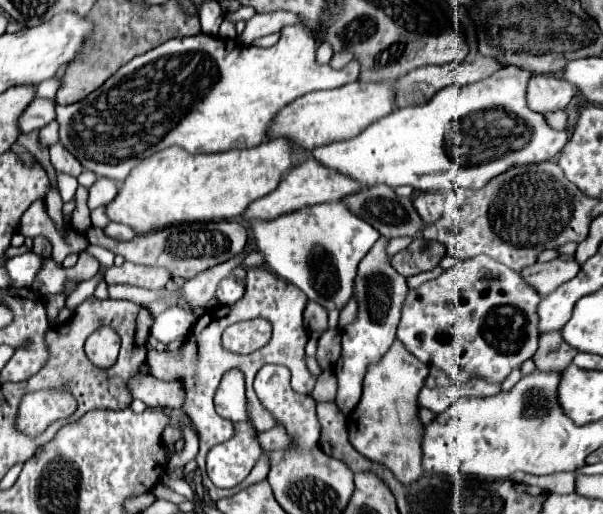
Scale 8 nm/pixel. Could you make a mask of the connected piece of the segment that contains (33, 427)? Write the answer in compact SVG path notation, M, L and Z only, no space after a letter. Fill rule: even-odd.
M41 389L27 393L17 411L17 431L39 437L51 423L67 419L77 411L77 401L67 389Z

